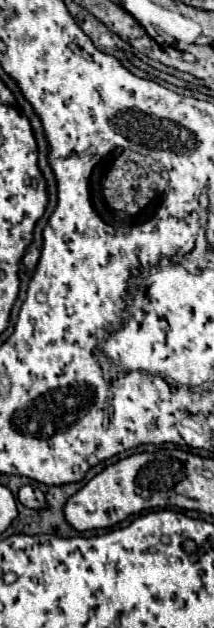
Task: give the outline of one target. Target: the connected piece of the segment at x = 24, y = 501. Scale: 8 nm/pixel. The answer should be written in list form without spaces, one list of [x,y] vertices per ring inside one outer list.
[[[23,485],[19,489],[19,497],[17,499],[19,499],[21,505],[25,505],[29,509],[45,509],[47,507],[43,493],[37,487],[33,487],[33,485]]]

